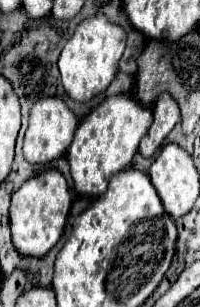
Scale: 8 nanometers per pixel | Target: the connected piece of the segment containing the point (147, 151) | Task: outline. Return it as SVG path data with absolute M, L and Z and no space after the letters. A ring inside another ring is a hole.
M160 95L152 107L154 121L146 133L146 137L140 143L140 155L142 157L152 157L162 141L168 137L168 133L174 129L174 125L180 121L180 107L172 95Z

